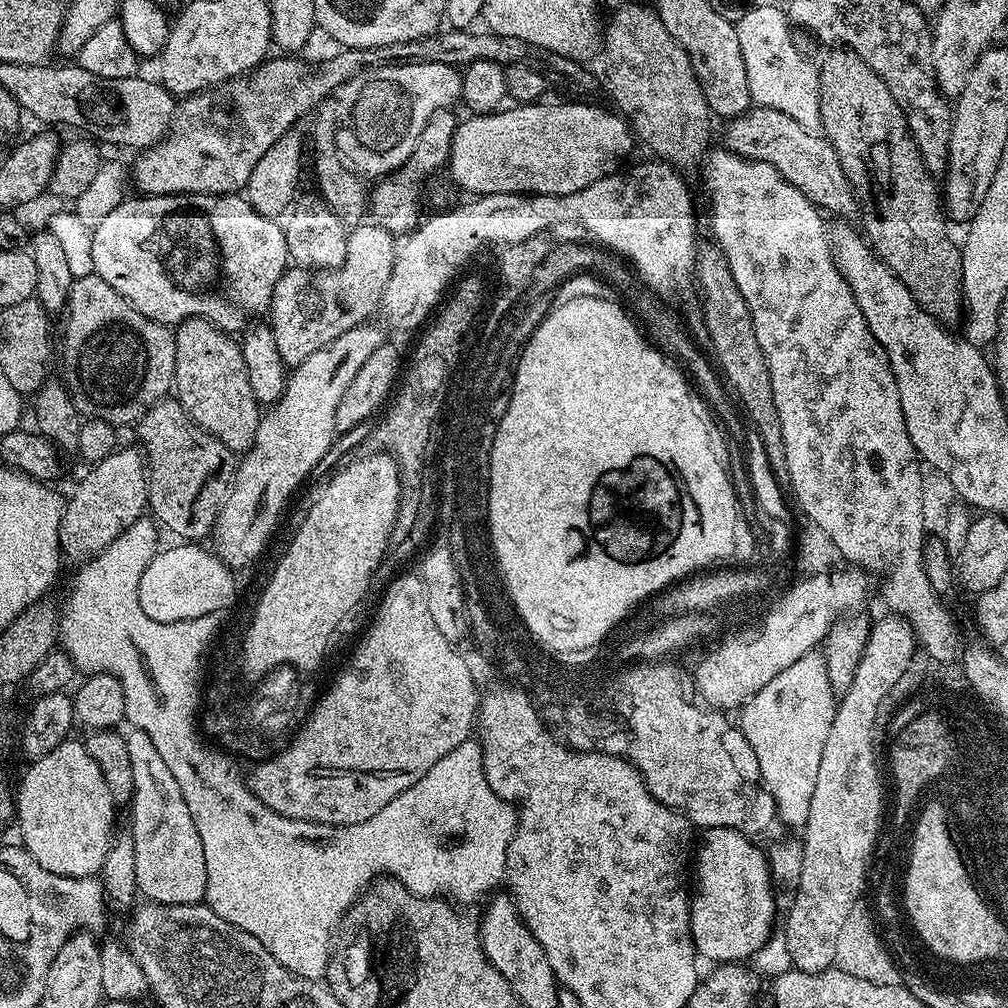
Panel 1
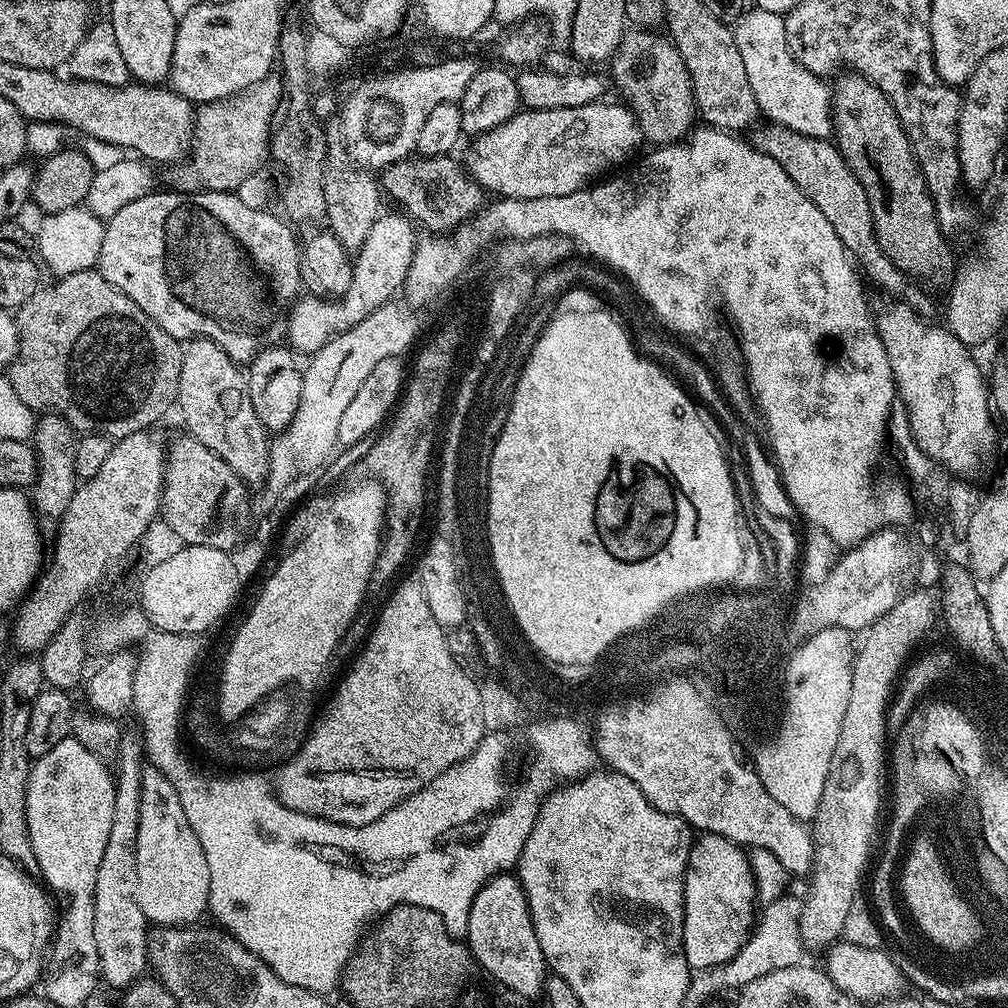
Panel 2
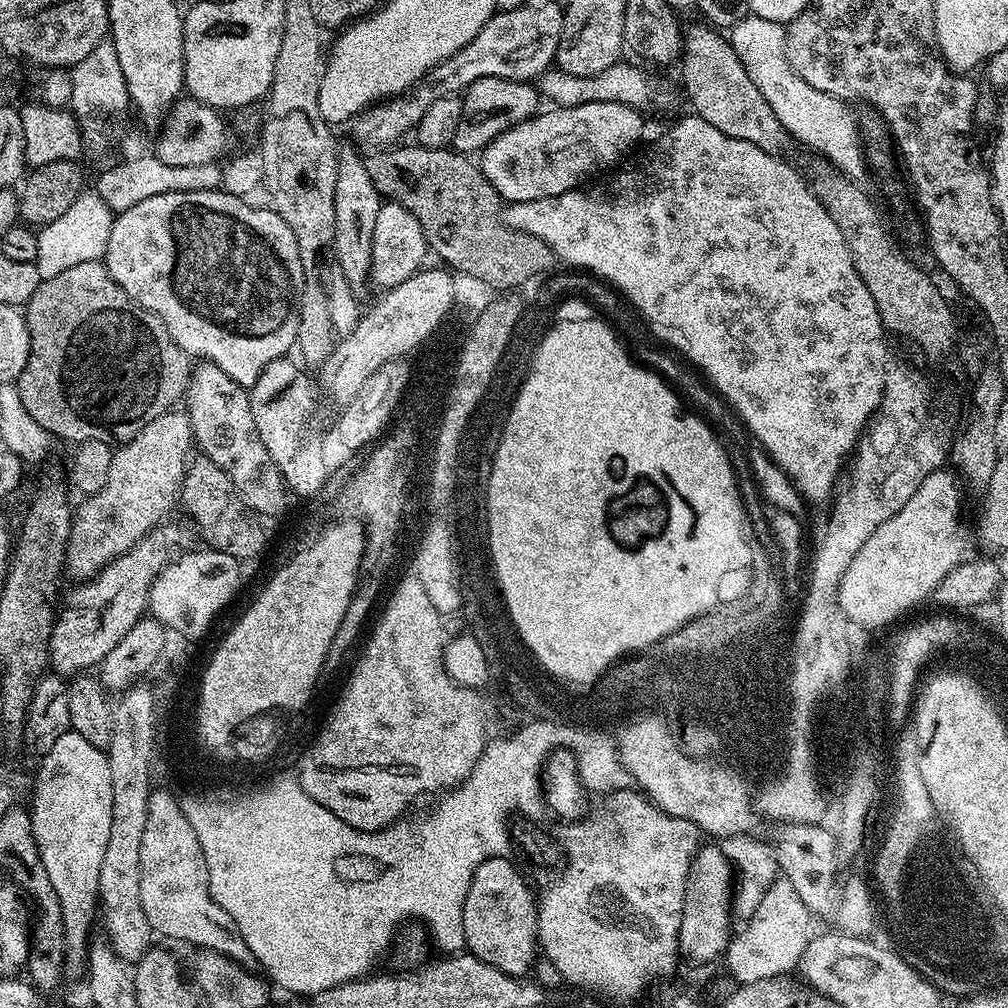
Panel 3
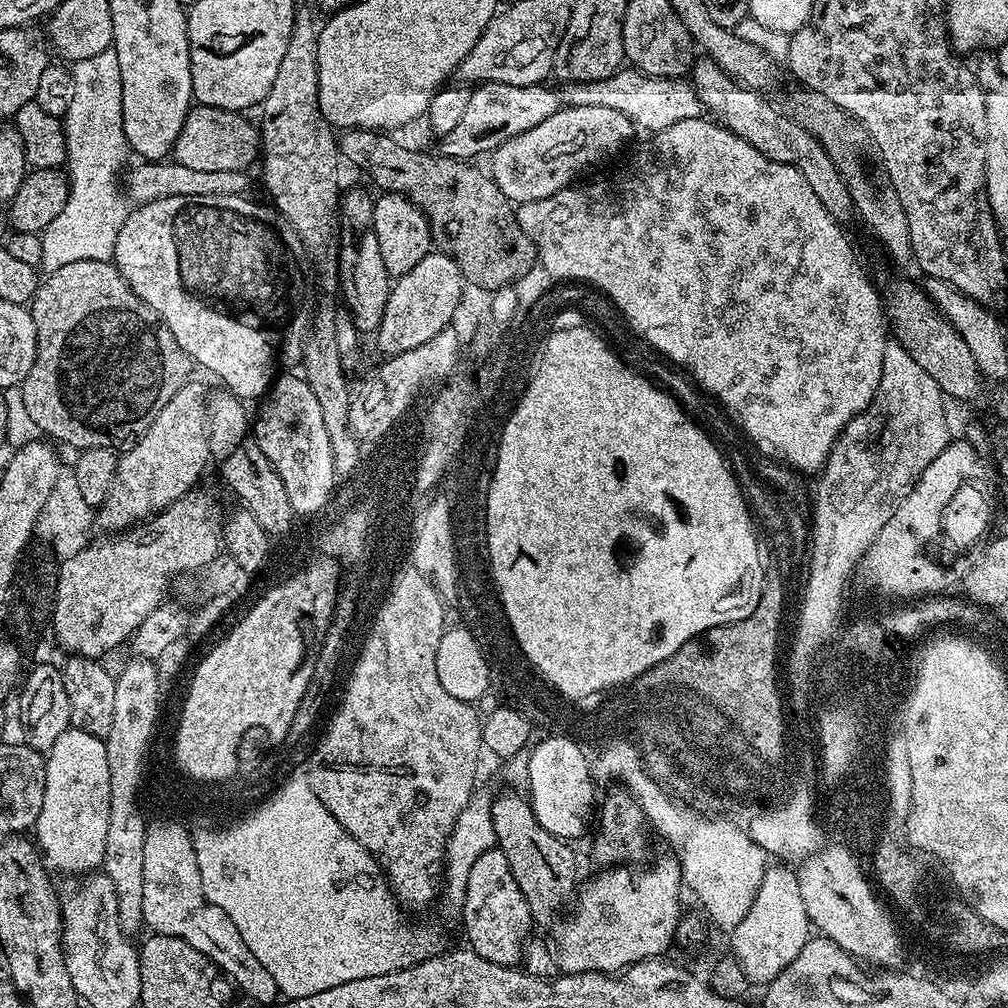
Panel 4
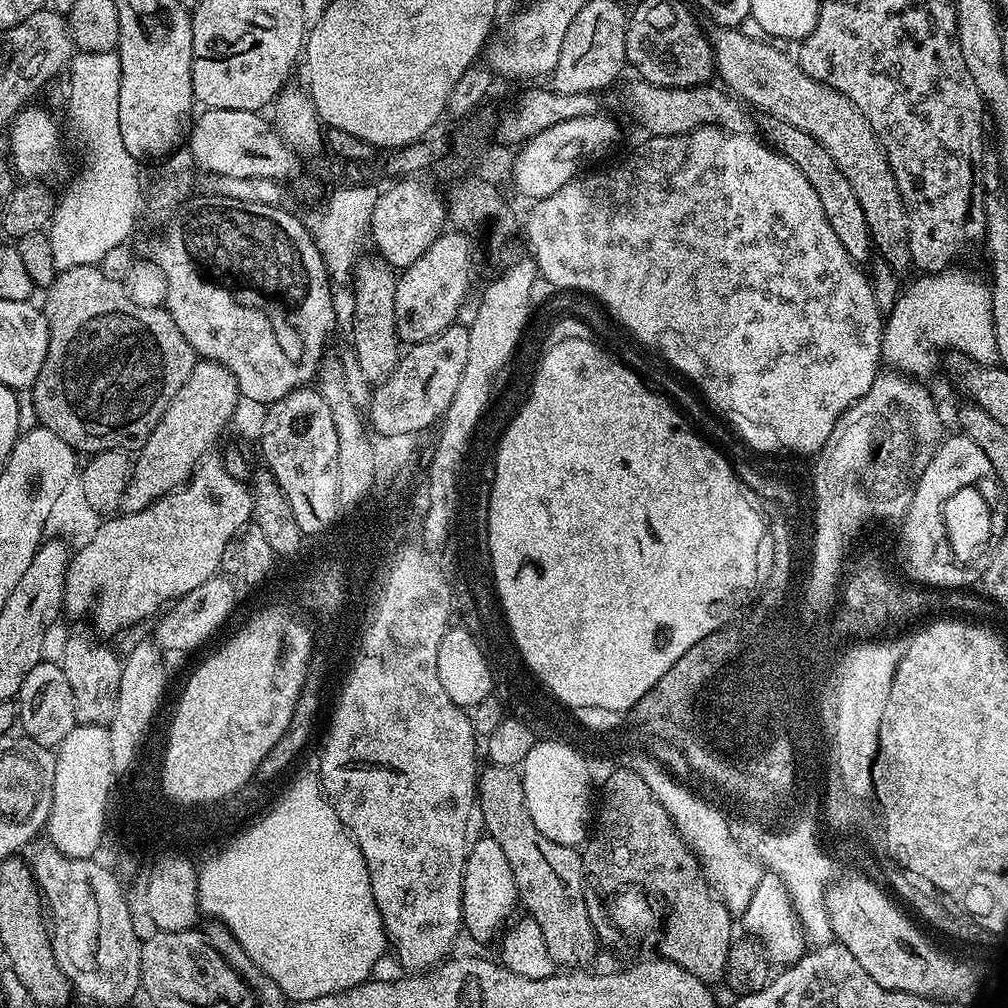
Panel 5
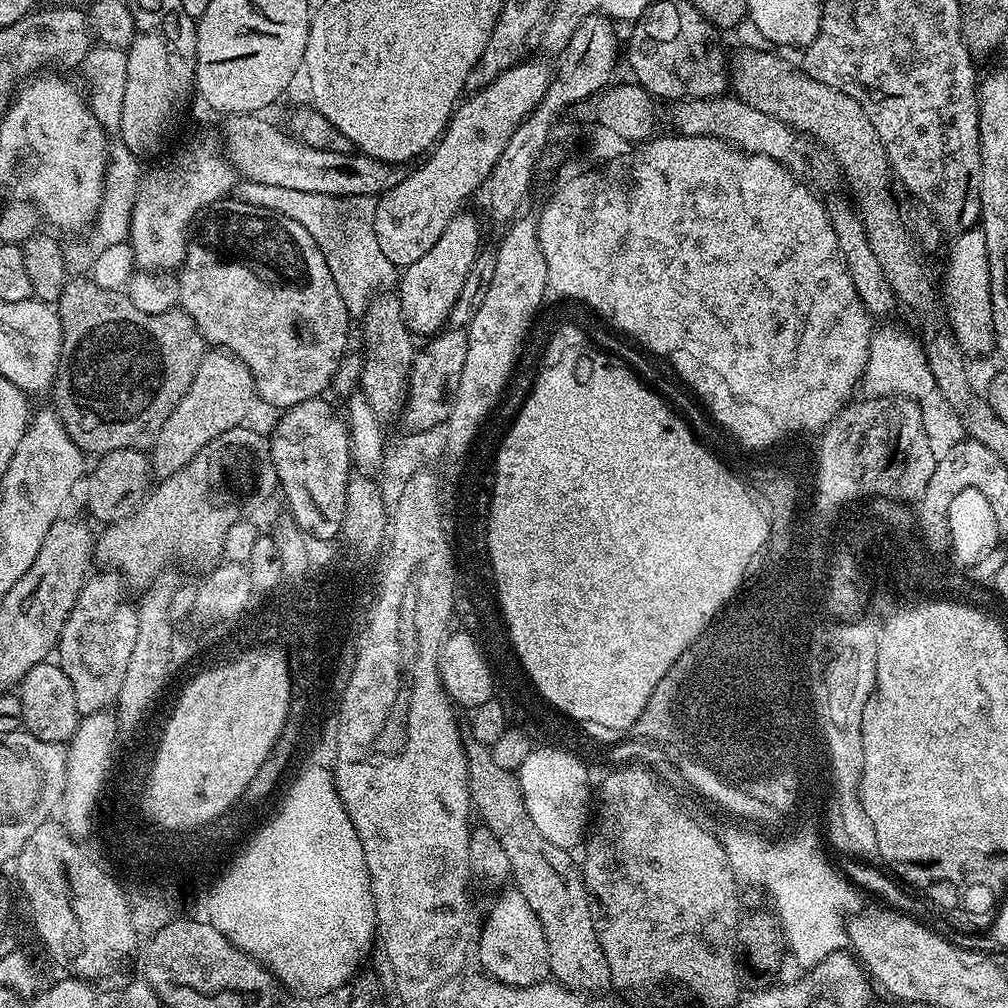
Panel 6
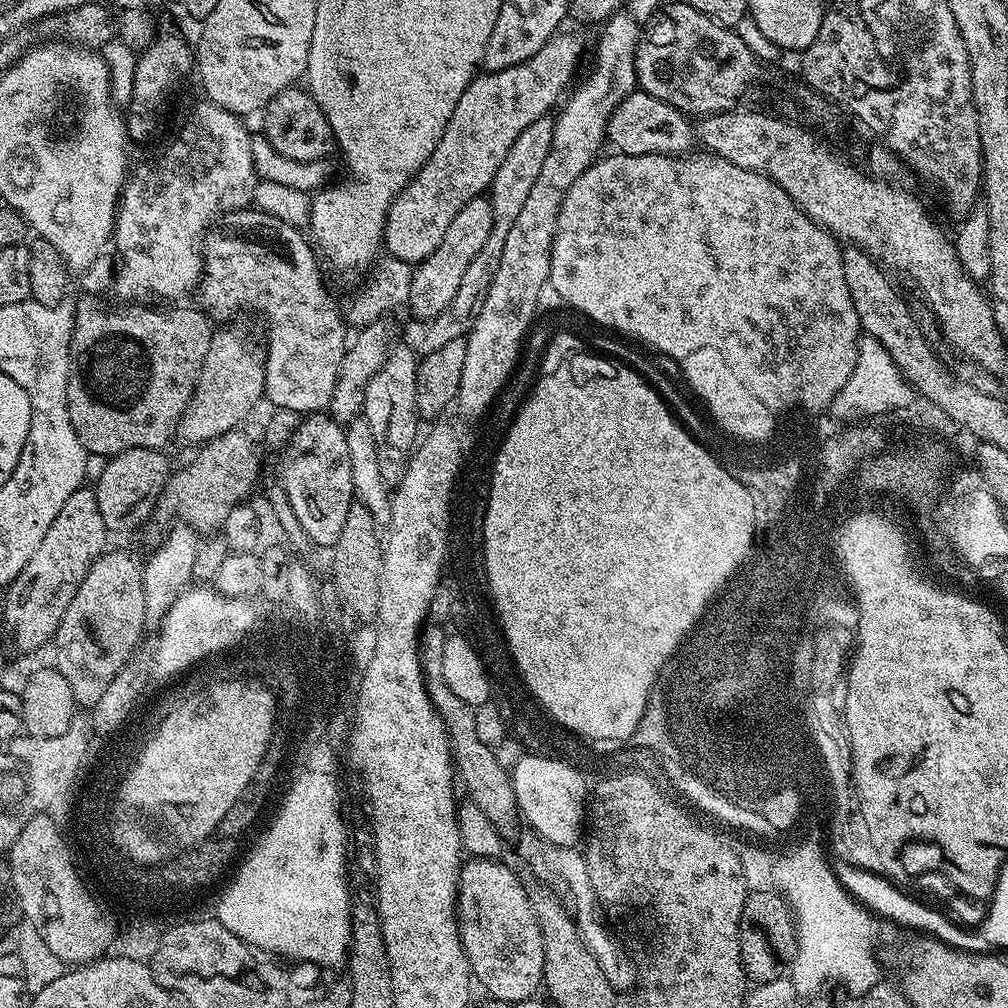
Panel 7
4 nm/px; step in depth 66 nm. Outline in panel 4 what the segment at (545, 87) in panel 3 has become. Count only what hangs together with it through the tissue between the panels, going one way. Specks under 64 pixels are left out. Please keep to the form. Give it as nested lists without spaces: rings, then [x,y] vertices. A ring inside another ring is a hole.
[[[624,66],[600,81],[565,83],[559,89],[559,95],[569,108],[607,106],[610,110],[619,110],[621,114],[626,114],[626,118],[630,118],[633,126],[645,128],[648,134],[666,130],[666,126],[674,126],[674,122],[686,122],[686,118],[698,118],[705,111],[704,103],[687,79],[647,76],[631,66]]]

